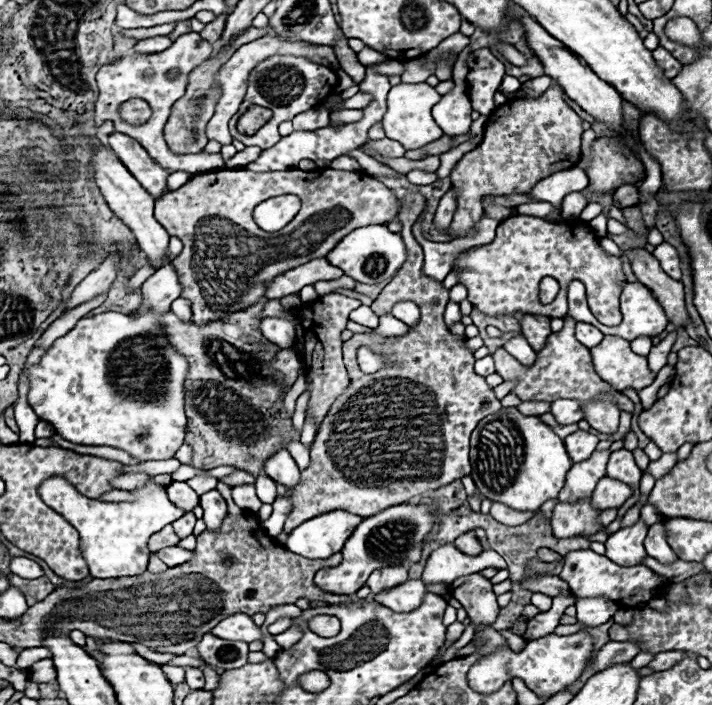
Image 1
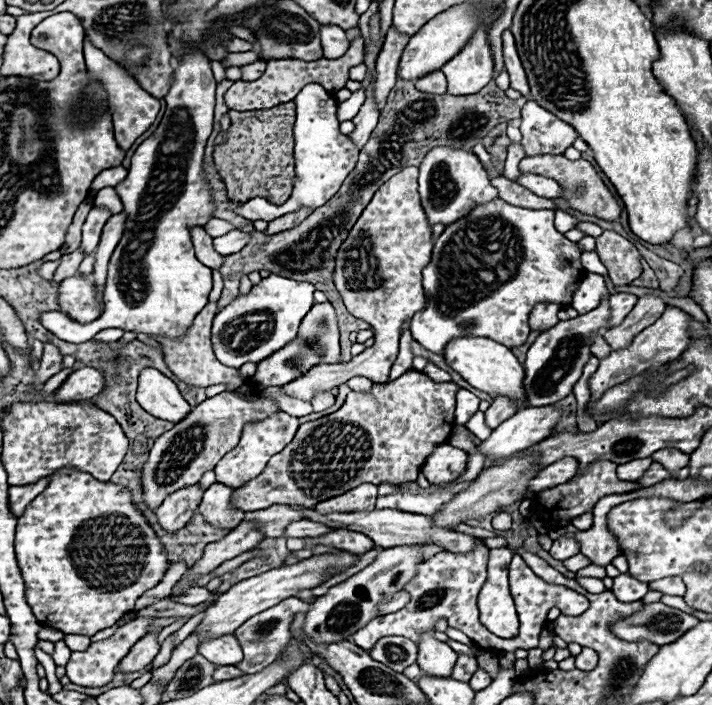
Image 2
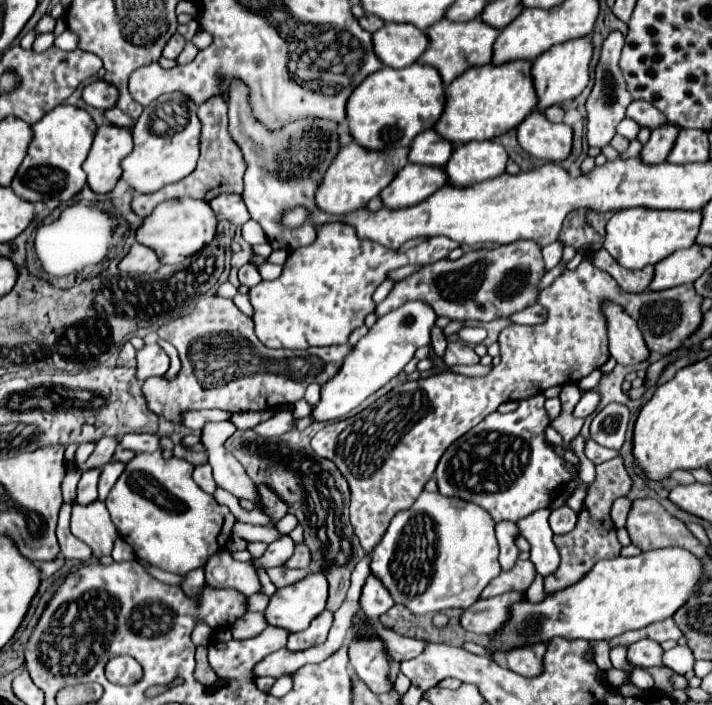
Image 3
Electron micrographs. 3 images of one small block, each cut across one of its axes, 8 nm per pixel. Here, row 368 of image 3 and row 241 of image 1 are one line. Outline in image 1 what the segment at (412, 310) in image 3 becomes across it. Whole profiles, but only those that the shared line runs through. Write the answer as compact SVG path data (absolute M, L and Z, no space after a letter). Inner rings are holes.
M372 224L372 226L352 230L348 236L344 236L336 244L336 248L332 248L326 254L326 258L330 264L336 264L338 268L342 268L344 274L354 278L356 282L378 284L378 282L384 282L386 278L394 276L400 270L400 266L406 260L406 246L404 246L404 240L400 238L400 234L390 232L386 226Z

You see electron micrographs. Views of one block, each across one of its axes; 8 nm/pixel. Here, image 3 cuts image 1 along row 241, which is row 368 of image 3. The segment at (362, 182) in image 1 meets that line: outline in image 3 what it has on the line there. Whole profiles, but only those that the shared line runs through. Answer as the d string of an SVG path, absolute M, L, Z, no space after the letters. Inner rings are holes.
M204 296L196 304L196 308L182 316L172 320L170 324L158 328L158 336L168 340L182 360L182 368L176 374L174 380L168 380L164 376L146 380L142 384L142 392L146 398L148 408L156 414L166 418L168 422L182 422L182 414L188 410L204 410L204 408L218 408L224 412L256 412L256 410L274 410L282 404L294 404L304 398L304 390L308 384L316 382L324 386L336 372L340 370L340 364L344 364L344 356L352 352L350 344L344 346L328 346L328 348L306 348L306 350L270 350L266 348L254 334L252 318L244 316L232 300L218 298L218 296Z

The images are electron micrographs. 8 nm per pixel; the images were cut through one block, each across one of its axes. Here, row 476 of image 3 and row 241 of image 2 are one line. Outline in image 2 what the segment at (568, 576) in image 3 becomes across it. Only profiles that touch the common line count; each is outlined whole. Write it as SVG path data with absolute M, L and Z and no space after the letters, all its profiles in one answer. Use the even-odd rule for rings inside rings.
M604 230L604 234L596 238L596 254L616 286L628 286L642 274L638 248L614 230Z

